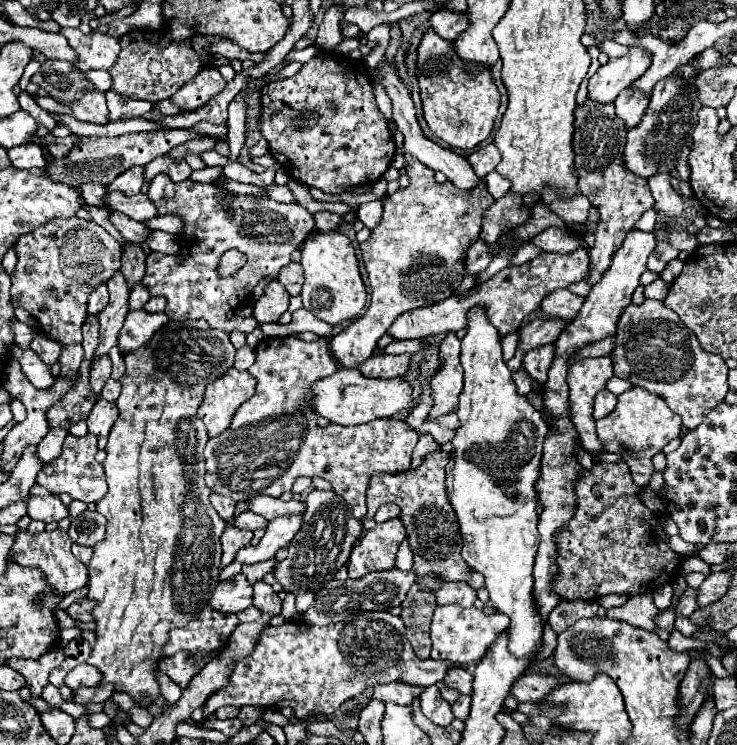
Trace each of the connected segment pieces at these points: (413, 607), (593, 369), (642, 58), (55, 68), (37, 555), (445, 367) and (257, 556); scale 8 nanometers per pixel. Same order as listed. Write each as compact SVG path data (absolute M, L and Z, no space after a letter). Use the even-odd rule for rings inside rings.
M417 578L415 586L407 592L407 598L401 604L401 618L407 628L407 640L411 642L419 660L427 660L427 642L429 640L429 626L433 612L437 608L435 590L443 586L441 578ZM423 586L431 590L423 590Z
M583 358L569 366L569 416L575 430L581 434L581 444L587 452L601 452L601 444L595 434L593 400L599 390L605 388L607 380L613 376L611 358Z
M629 48L629 54L625 54L623 58L609 60L605 66L599 66L599 70L589 78L587 98L599 104L615 102L615 98L633 80L643 76L649 66L651 66L651 52L643 48Z
M45 60L41 70L31 76L31 82L41 86L51 98L63 104L75 100L81 88L95 88L91 82L81 78L79 70L75 70L69 62L59 60Z
M59 528L53 532L43 532L39 536L31 536L31 534L27 534L27 530L21 530L15 536L15 544L11 548L11 558L19 564L41 568L47 576L47 582L55 588L55 592L69 594L81 586L85 586L85 582L87 582L87 568L71 554L71 544L73 544L73 540L69 538L69 534Z
M447 334L439 348L439 370L431 378L433 408L427 418L447 416L457 408L457 396L463 390L463 368L459 364L459 338Z
M291 514L291 516L279 516L269 522L265 536L257 546L245 546L243 550L237 550L235 560L241 564L257 564L275 558L277 550L289 546L291 538L299 532L301 526L301 516Z

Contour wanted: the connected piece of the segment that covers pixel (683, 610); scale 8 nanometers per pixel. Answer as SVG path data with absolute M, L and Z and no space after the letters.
M687 588L685 590L685 594L681 596L681 600L679 600L679 604L675 606L675 614L677 616L689 616L695 608L697 608L697 602L695 602L695 588Z

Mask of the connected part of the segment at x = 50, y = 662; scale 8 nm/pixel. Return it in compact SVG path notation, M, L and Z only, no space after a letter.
M57 646L55 650L35 658L35 660L9 660L7 666L11 666L13 670L21 672L27 680L27 686L31 690L31 696L41 696L41 690L47 686L47 678L51 674L53 668L59 666L59 662L63 662L65 654L63 654L63 646Z

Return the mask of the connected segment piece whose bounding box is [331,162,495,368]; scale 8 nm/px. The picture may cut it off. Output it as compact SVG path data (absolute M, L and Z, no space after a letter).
M421 162L409 164L407 174L411 178L409 186L399 188L393 196L383 198L383 222L375 230L371 230L369 240L361 244L361 254L371 284L371 304L361 318L357 318L349 328L339 332L331 340L333 354L345 368L357 368L359 364L363 364L377 346L377 340L403 312L441 302L459 288L467 248L479 238L481 216L495 202L487 192L485 182L479 182L471 190L459 190L457 186L451 186L451 182L439 184L433 178L433 170L423 166Z

